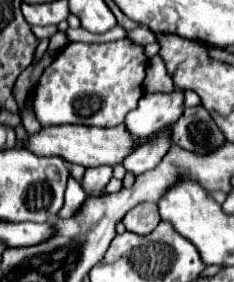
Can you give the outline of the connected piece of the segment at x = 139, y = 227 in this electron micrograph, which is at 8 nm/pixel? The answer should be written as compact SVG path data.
M140 203L136 207L132 207L126 215L124 215L124 225L128 231L146 235L150 233L158 223L160 223L160 215L158 215L158 205L156 203Z

